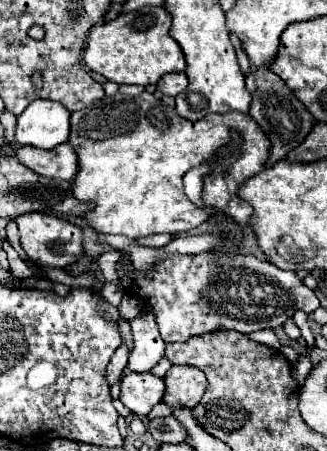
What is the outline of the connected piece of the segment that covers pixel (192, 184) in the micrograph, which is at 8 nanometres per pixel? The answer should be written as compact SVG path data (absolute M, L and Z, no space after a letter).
M204 165L204 167L194 167L184 175L184 189L186 195L192 203L196 203L198 207L202 207L202 179L206 173L210 173L212 167Z

